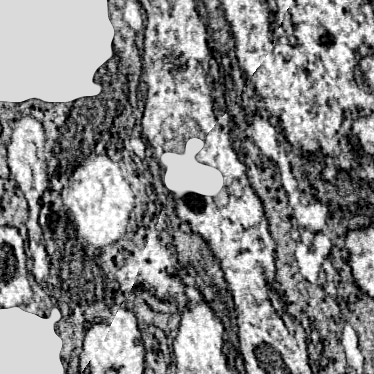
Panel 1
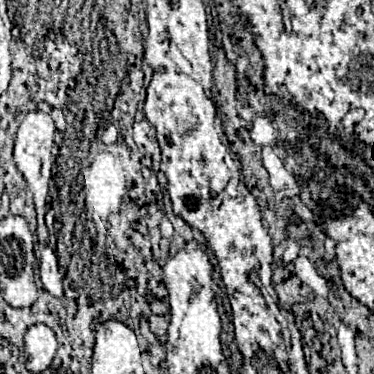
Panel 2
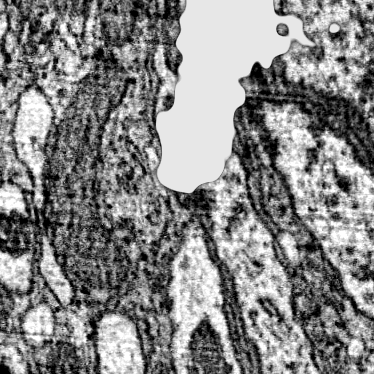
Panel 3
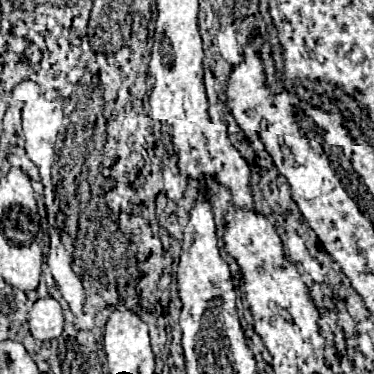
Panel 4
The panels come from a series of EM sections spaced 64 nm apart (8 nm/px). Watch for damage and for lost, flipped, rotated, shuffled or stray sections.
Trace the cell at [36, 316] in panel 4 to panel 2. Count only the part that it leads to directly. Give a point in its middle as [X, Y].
[41, 344]

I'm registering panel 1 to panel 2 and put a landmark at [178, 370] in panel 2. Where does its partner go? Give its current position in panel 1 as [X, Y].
[185, 370]

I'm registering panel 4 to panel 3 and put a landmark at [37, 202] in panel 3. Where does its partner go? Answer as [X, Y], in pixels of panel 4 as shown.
[44, 202]

